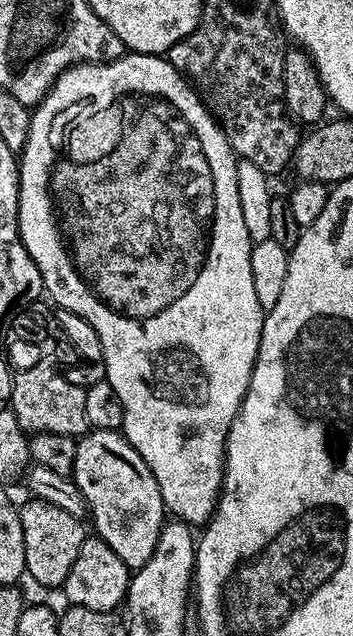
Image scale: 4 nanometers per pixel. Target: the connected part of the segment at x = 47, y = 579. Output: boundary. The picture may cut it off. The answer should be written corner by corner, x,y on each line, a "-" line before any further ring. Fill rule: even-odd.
28,498
25,504
19,505
22,522
22,538
26,542
25,573
36,584
44,588
59,589
70,574
70,566
74,566
74,558
78,558
78,550
82,550
82,542
86,535
86,524
73,514
68,514
61,507
48,501

